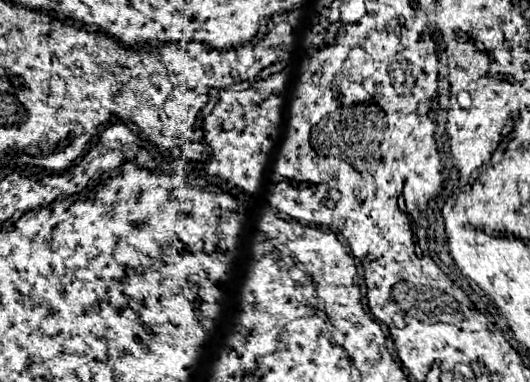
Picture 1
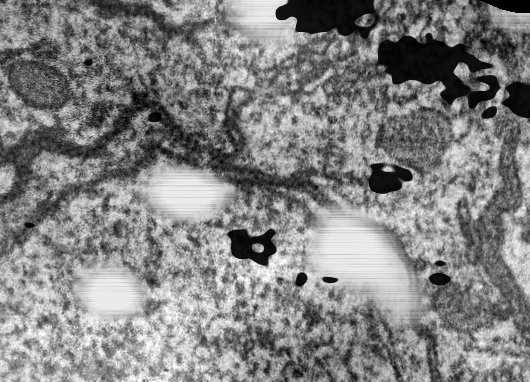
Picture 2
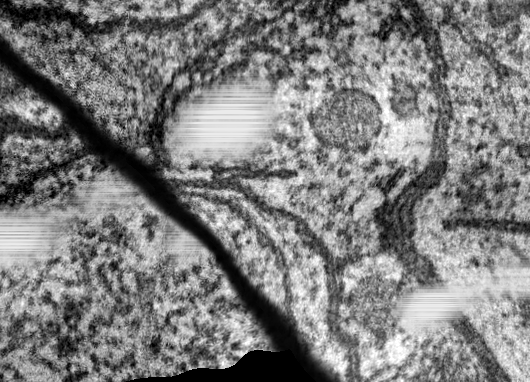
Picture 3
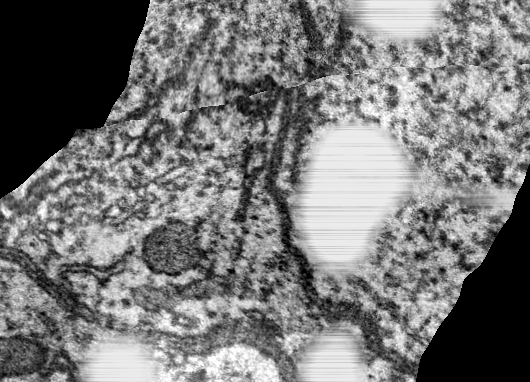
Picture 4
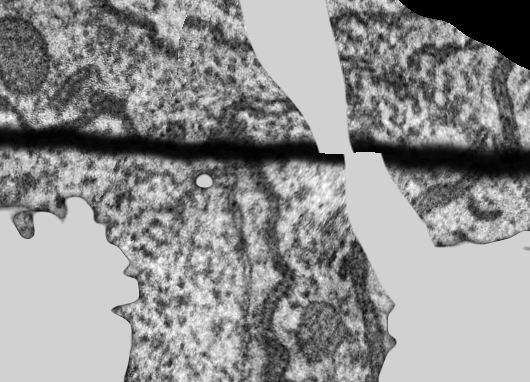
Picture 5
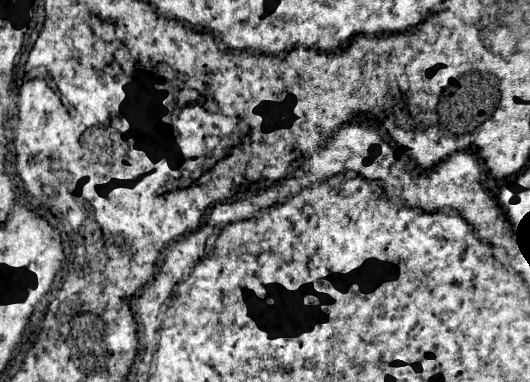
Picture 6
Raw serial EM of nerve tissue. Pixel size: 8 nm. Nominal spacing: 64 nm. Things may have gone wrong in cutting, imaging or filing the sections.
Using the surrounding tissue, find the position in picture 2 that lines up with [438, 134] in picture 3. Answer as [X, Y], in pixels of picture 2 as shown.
[505, 150]

